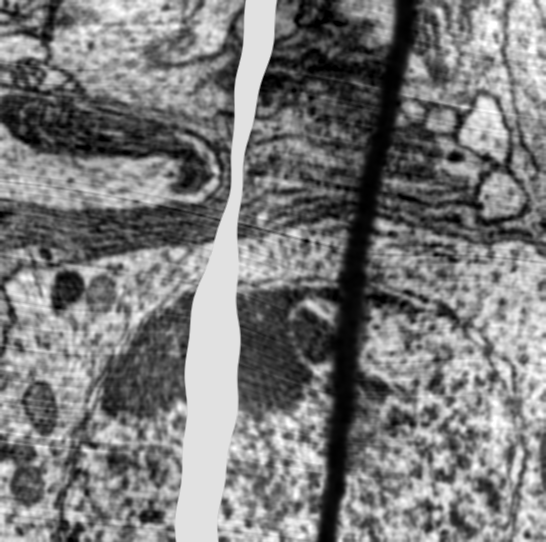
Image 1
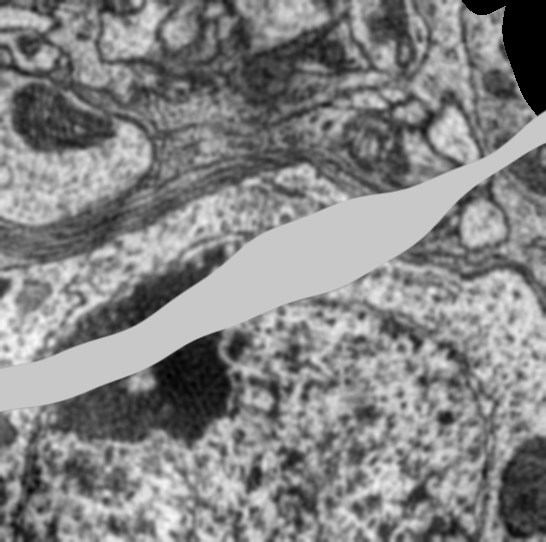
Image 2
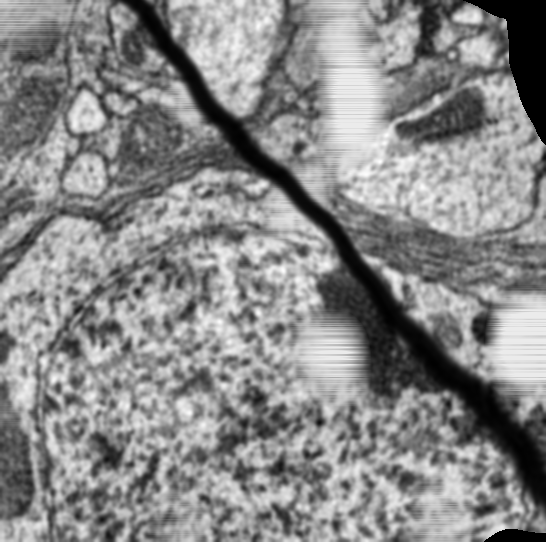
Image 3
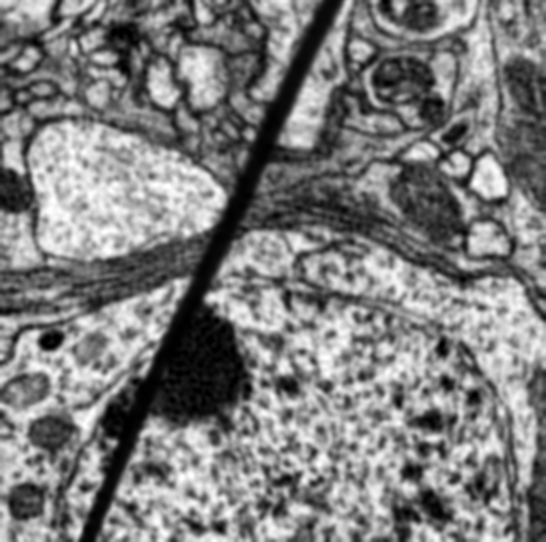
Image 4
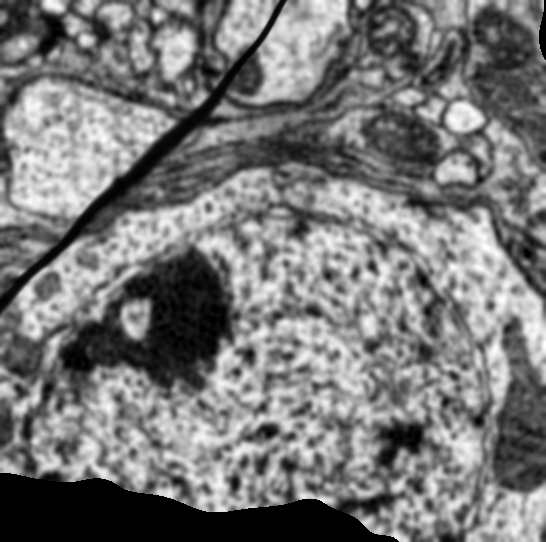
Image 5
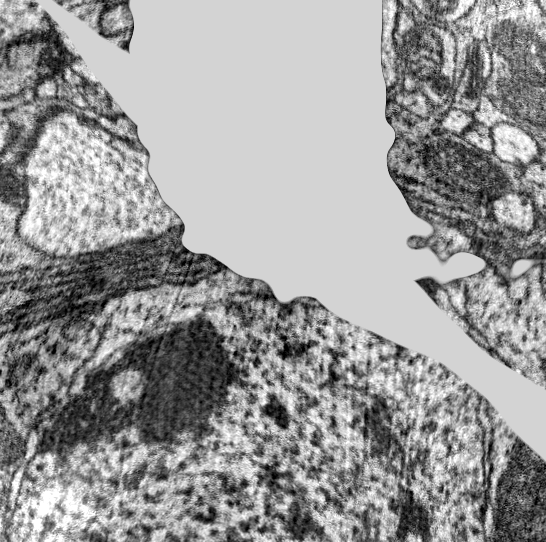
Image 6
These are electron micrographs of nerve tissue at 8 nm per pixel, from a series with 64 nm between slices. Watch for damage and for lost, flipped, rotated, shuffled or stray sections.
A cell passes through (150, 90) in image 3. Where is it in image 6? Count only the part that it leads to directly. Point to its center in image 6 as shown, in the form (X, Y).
(456, 122)

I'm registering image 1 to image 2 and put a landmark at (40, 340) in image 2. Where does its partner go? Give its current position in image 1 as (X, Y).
(106, 355)

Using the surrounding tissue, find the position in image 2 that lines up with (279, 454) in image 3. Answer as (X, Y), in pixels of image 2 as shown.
(260, 506)

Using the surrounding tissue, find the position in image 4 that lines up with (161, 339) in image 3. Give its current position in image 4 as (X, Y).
(390, 402)

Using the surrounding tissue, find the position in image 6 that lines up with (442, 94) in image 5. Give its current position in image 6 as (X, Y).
(479, 115)

